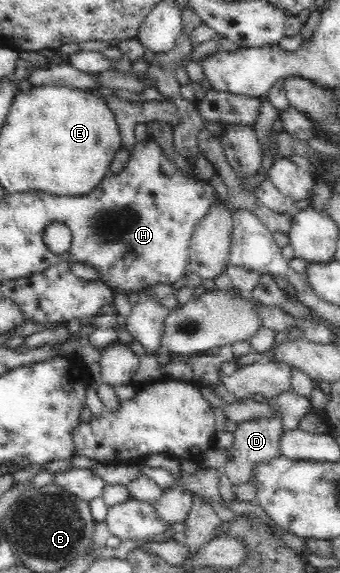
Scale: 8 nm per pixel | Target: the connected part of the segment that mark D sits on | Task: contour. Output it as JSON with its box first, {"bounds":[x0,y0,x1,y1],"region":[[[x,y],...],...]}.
{"bounds":[226,416,283,487],"region":[[[281,416],[271,418],[255,418],[251,421],[239,422],[235,429],[235,443],[233,443],[233,458],[227,461],[226,477],[235,487],[243,483],[253,482],[255,469],[259,463],[267,463],[273,458],[283,457],[281,454],[281,437],[283,437]]]}

